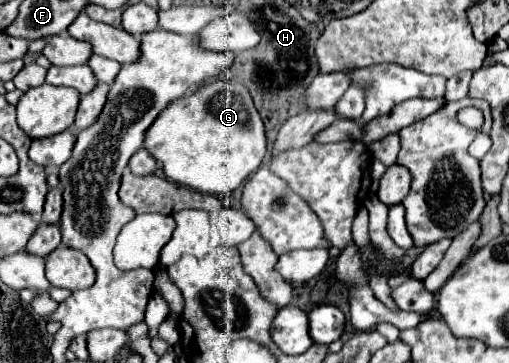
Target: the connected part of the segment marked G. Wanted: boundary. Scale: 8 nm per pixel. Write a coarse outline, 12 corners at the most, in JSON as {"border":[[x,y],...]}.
{"border":[[218,79],[168,103],[144,149],[218,195],[260,167],[248,89]]}

